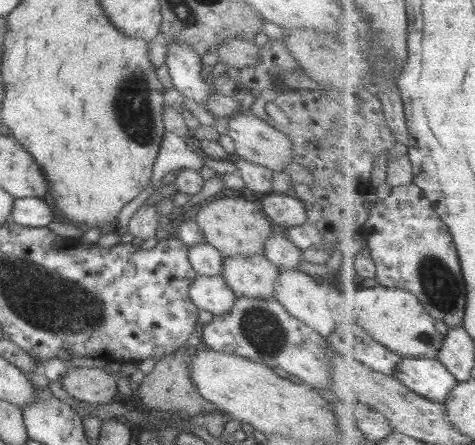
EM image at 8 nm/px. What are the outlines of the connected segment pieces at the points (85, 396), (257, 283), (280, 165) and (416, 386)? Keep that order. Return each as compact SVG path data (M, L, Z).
M73 367L57 380L61 391L84 403L107 403L117 397L115 375L107 370Z
M235 255L222 257L220 275L235 296L273 299L274 282L279 266L271 264L264 255Z
M247 109L230 116L227 129L234 151L249 162L279 172L293 161L289 138Z
M404 358L395 376L413 392L436 403L443 403L453 392L458 380L438 358Z

